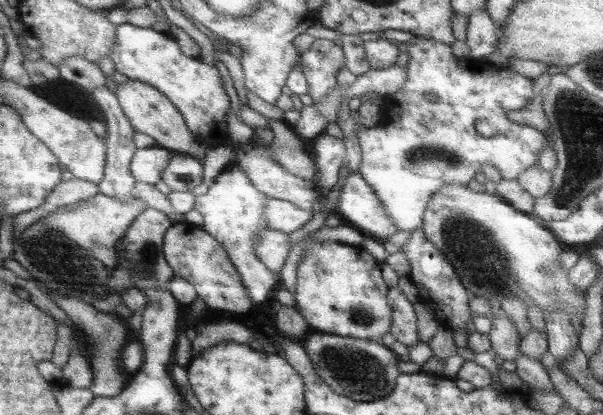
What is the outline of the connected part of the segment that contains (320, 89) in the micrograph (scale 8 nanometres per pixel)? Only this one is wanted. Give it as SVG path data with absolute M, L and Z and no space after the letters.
M315 39L301 60L304 75L310 83L310 96L314 106L332 93L336 85L336 72L345 67L343 51L332 40Z

